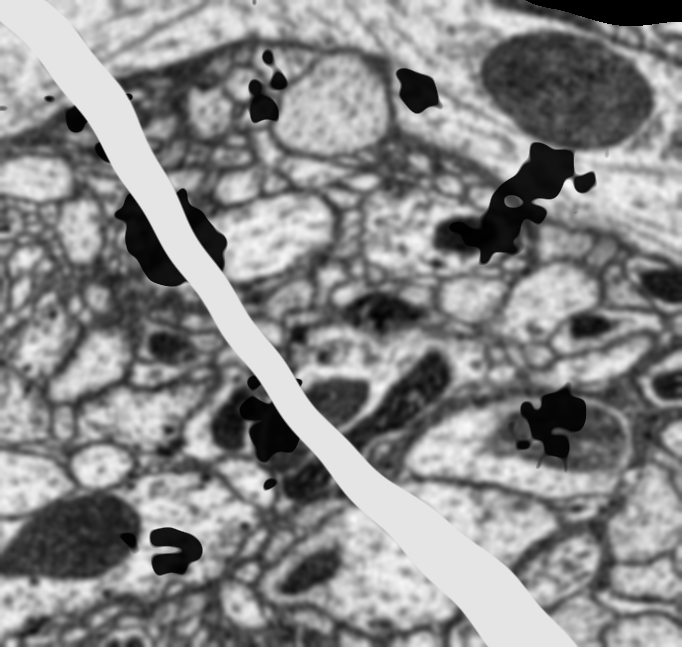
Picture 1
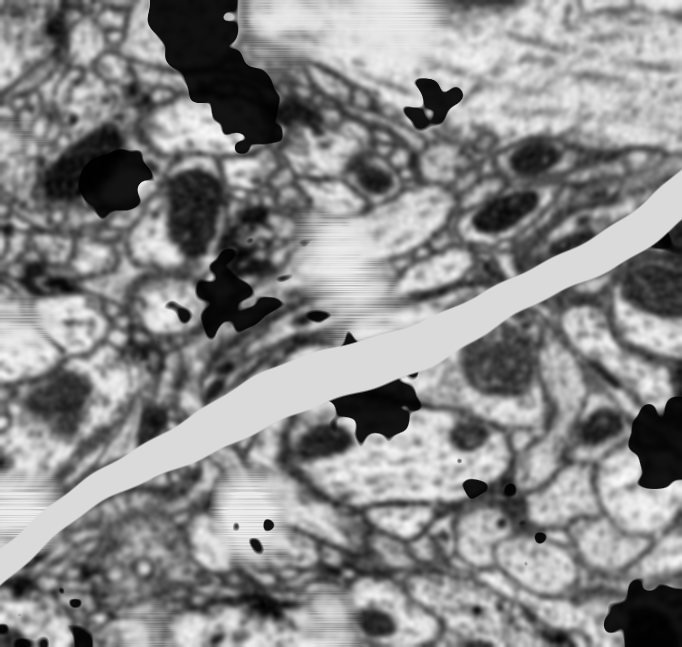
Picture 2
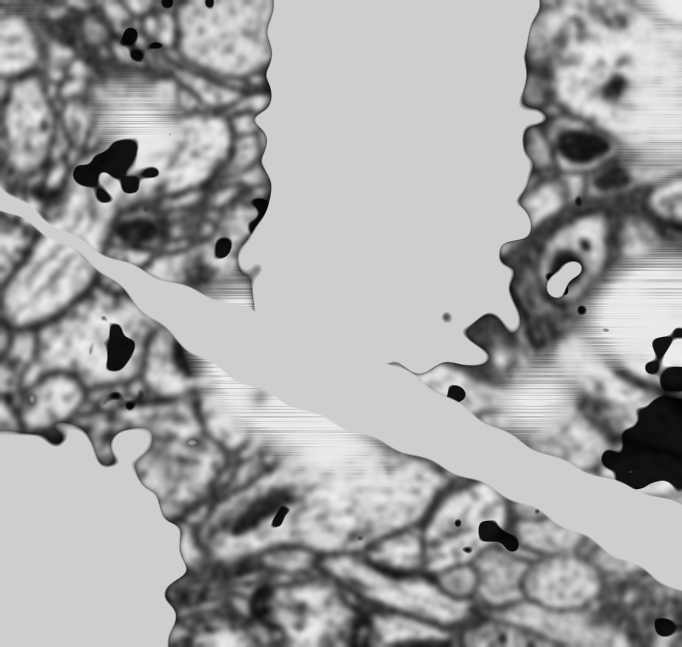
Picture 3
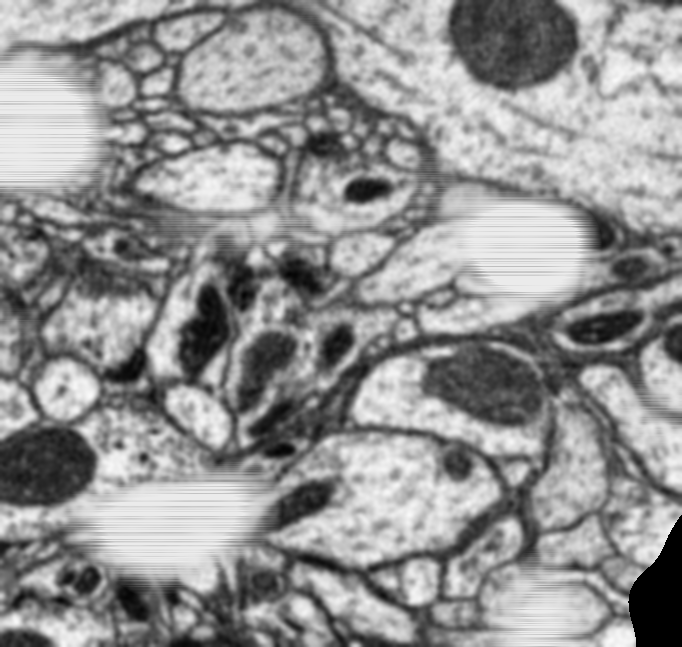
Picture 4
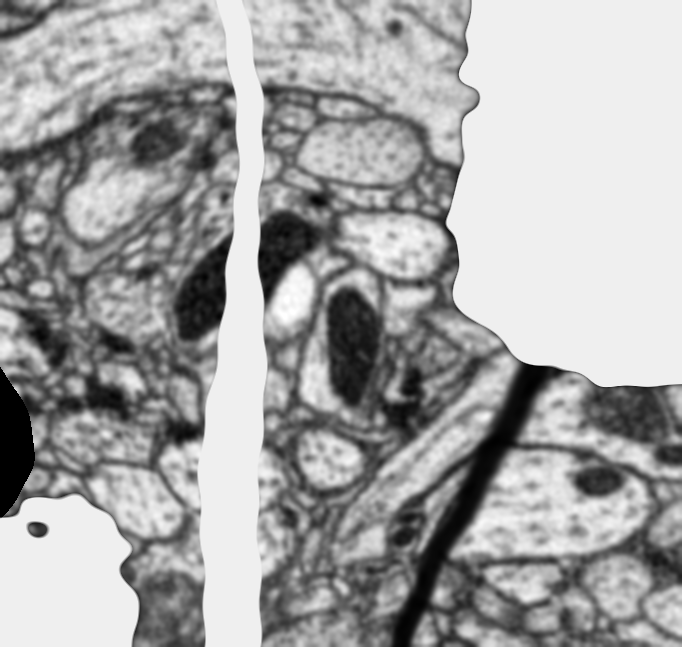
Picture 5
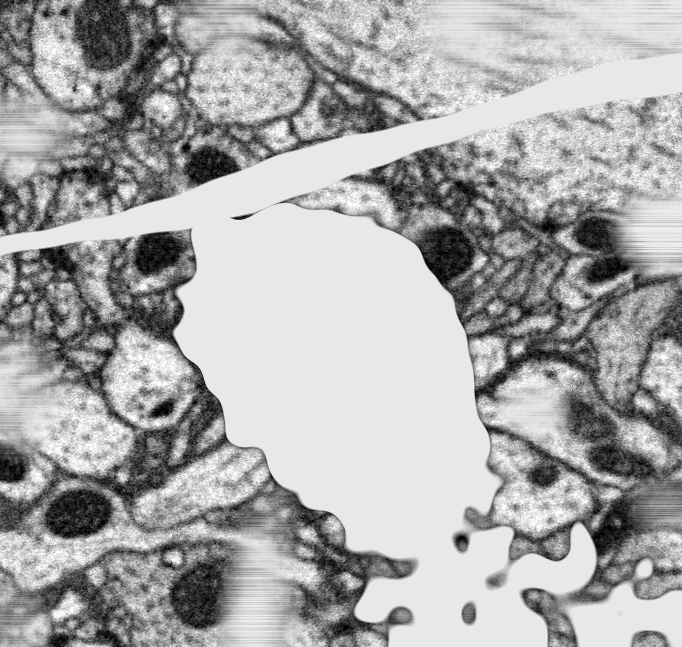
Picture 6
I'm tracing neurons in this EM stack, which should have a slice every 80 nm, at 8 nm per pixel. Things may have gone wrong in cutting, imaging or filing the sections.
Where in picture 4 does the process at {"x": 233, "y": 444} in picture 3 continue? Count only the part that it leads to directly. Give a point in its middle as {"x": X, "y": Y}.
{"x": 196, "y": 412}

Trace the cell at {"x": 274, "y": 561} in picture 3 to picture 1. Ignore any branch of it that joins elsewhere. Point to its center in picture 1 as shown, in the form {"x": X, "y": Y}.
{"x": 313, "y": 619}

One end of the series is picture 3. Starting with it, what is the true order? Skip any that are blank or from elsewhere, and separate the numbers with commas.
3, 1, 4, 2, 5, 6

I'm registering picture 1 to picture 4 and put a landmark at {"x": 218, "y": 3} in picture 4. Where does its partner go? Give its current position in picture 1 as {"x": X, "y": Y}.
{"x": 310, "y": 48}

